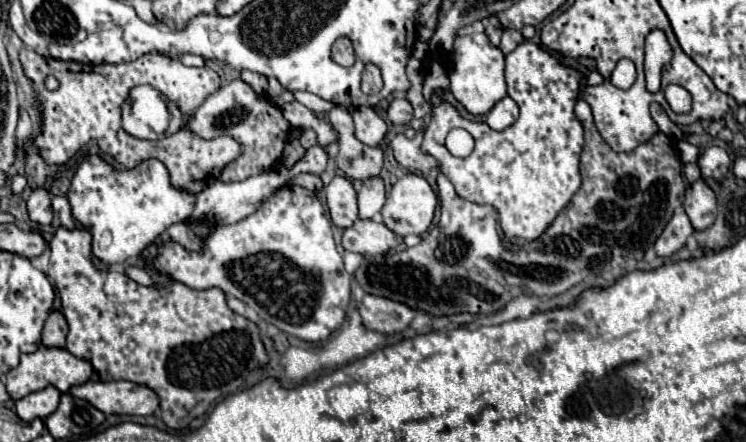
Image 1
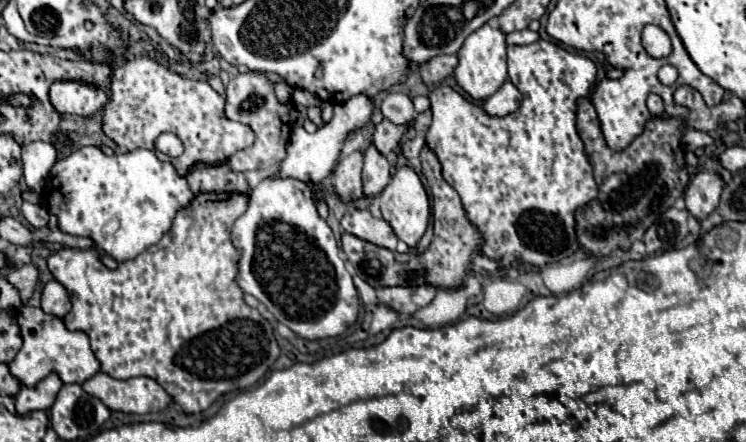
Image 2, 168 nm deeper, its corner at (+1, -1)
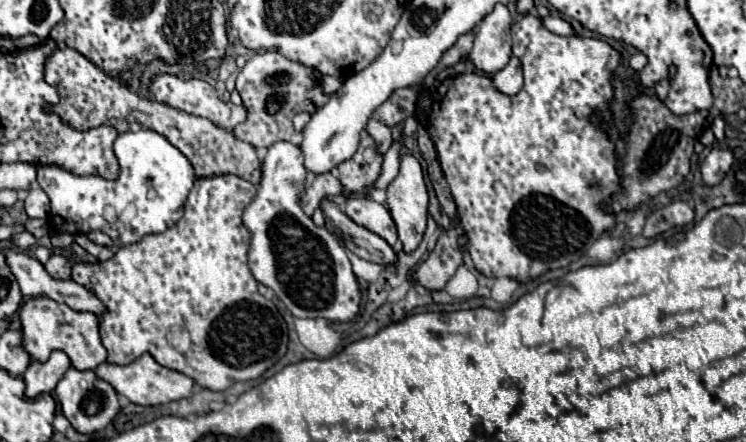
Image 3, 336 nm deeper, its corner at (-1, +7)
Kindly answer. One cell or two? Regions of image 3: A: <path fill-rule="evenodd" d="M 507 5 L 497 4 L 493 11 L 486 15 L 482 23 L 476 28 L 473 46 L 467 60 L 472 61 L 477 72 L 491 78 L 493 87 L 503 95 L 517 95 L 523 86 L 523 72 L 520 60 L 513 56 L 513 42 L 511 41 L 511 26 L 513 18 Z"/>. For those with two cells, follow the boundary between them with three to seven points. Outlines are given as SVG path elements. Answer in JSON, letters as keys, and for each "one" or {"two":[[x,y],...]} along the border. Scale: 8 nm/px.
{"A":{"two":[[512,55],[505,65],[490,77]]}}

